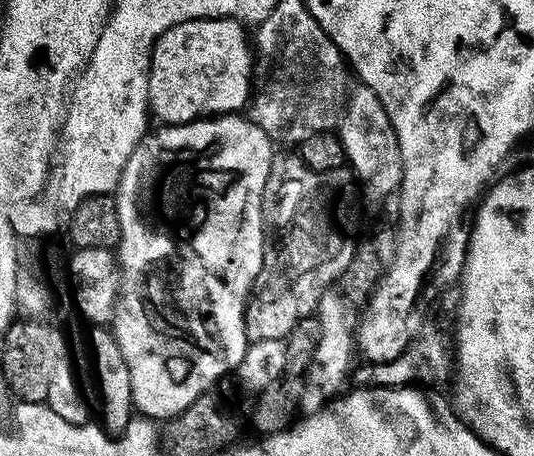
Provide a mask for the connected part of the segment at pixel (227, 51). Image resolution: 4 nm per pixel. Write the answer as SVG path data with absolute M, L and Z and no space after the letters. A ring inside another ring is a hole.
M233 18L188 20L171 26L157 39L149 59L149 106L162 125L225 118L250 103L255 60L250 45L245 45L244 31Z

